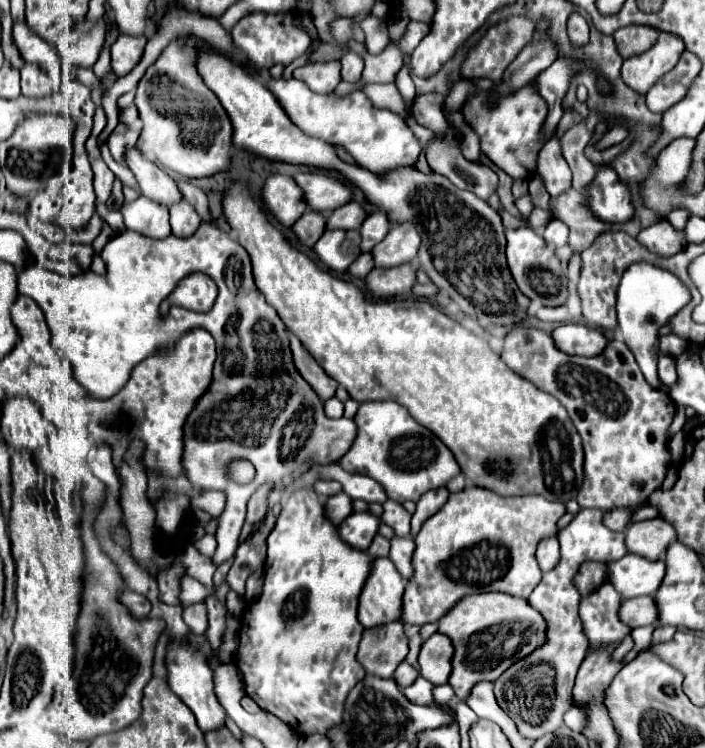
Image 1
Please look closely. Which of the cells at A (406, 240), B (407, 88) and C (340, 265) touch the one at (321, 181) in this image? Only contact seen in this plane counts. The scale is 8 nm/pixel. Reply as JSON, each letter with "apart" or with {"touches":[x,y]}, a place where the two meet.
{"A":"apart","B":"apart","C":"apart"}

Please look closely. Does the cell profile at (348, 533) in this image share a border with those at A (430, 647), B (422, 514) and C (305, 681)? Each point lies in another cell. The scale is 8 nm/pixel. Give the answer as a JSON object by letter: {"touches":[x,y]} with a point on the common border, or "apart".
{"A":"apart","B":"apart","C":{"touches":[347,543]}}

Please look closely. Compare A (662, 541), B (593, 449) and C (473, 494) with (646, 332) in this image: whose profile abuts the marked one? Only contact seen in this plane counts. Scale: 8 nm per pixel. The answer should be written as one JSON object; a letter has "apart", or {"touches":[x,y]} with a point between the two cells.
{"A":"apart","B":{"touches":[637,363]},"C":"apart"}

